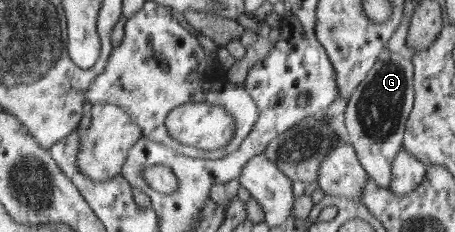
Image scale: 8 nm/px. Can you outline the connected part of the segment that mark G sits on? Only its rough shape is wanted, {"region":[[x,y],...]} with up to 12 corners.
{"region":[[386,46],[349,97],[345,138],[393,183],[413,111],[413,62]]}

